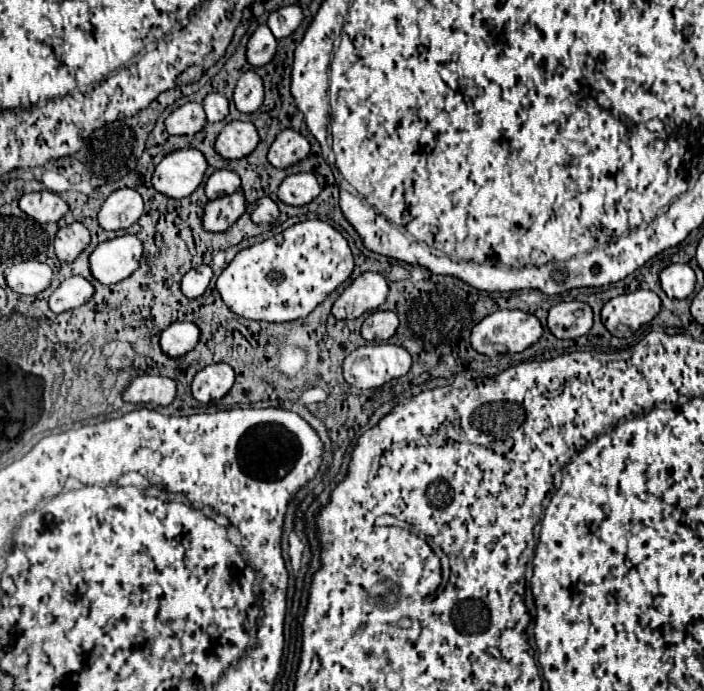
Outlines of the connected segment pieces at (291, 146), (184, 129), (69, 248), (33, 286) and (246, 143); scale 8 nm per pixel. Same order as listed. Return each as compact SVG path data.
M283 129L269 147L267 159L277 169L287 169L309 155L309 141L295 129Z
M185 103L169 113L165 127L171 135L193 135L207 123L201 103Z
M71 223L57 231L55 253L61 263L73 261L89 245L89 231L83 223Z
M37 259L17 263L5 273L7 287L11 287L19 295L35 295L35 293L39 293L39 291L49 287L51 279L53 279L51 267L37 261Z
M231 121L219 133L215 141L215 151L223 159L241 159L249 155L259 143L259 135L253 123L247 121Z

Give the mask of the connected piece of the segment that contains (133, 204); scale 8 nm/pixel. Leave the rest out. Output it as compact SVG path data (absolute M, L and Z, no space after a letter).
M135 189L113 191L99 209L97 221L105 231L119 231L131 227L143 215L143 199Z

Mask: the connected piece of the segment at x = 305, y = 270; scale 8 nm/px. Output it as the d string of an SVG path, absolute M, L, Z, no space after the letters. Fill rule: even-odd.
M307 219L271 239L241 249L219 275L217 291L235 315L283 323L307 317L333 289L349 279L353 267L345 237L325 221Z

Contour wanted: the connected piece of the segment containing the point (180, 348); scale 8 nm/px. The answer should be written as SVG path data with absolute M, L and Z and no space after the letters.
M171 323L163 329L159 345L167 357L183 357L187 355L199 341L199 329L193 323Z

